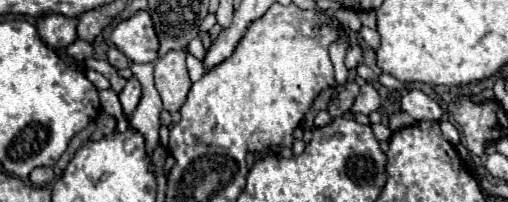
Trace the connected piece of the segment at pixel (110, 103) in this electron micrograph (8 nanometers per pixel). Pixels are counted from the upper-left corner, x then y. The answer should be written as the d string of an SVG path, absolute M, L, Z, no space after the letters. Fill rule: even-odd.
M102 90L100 92L100 102L102 102L102 110L106 114L110 114L112 118L120 120L123 116L122 106L118 102L118 94L114 94L112 90Z

